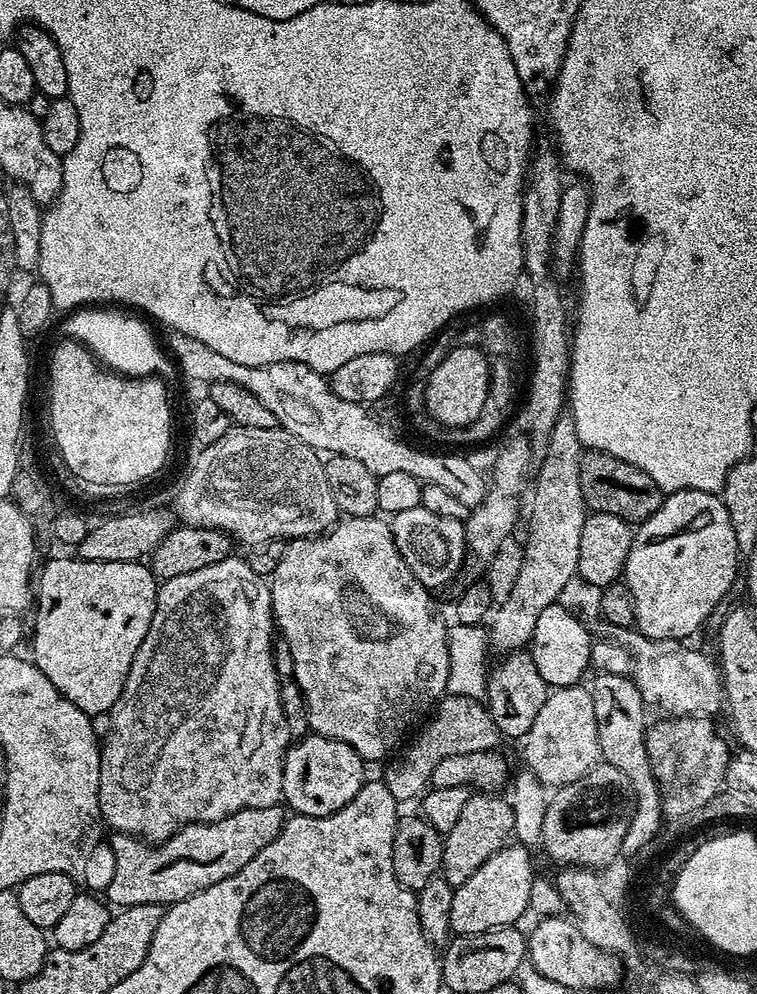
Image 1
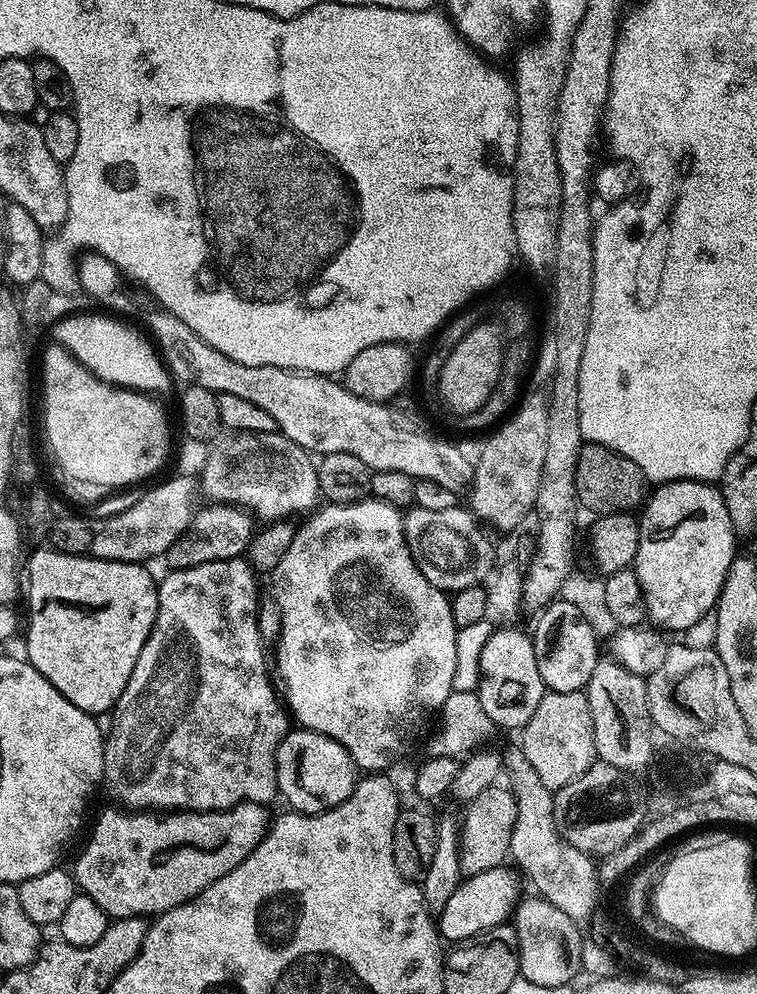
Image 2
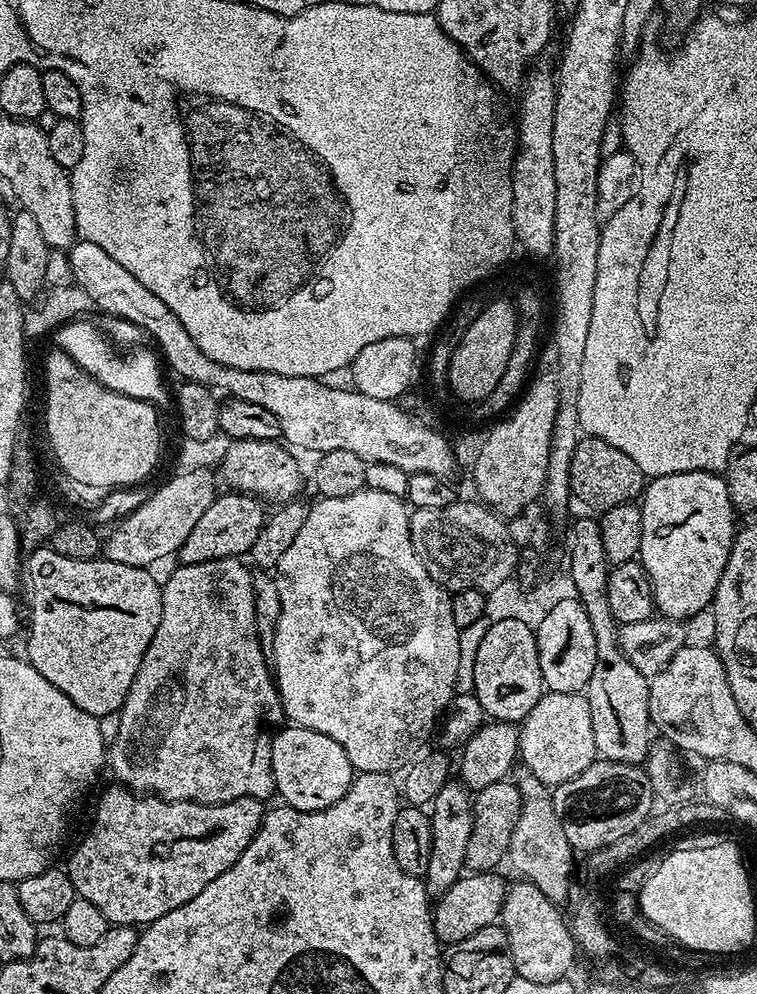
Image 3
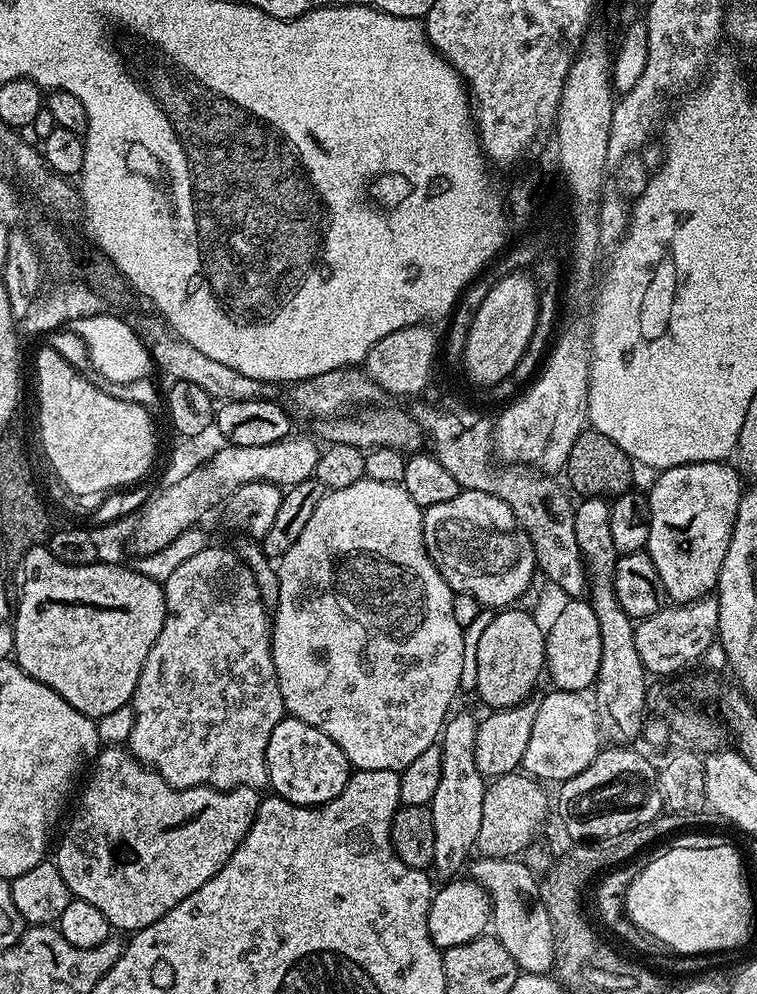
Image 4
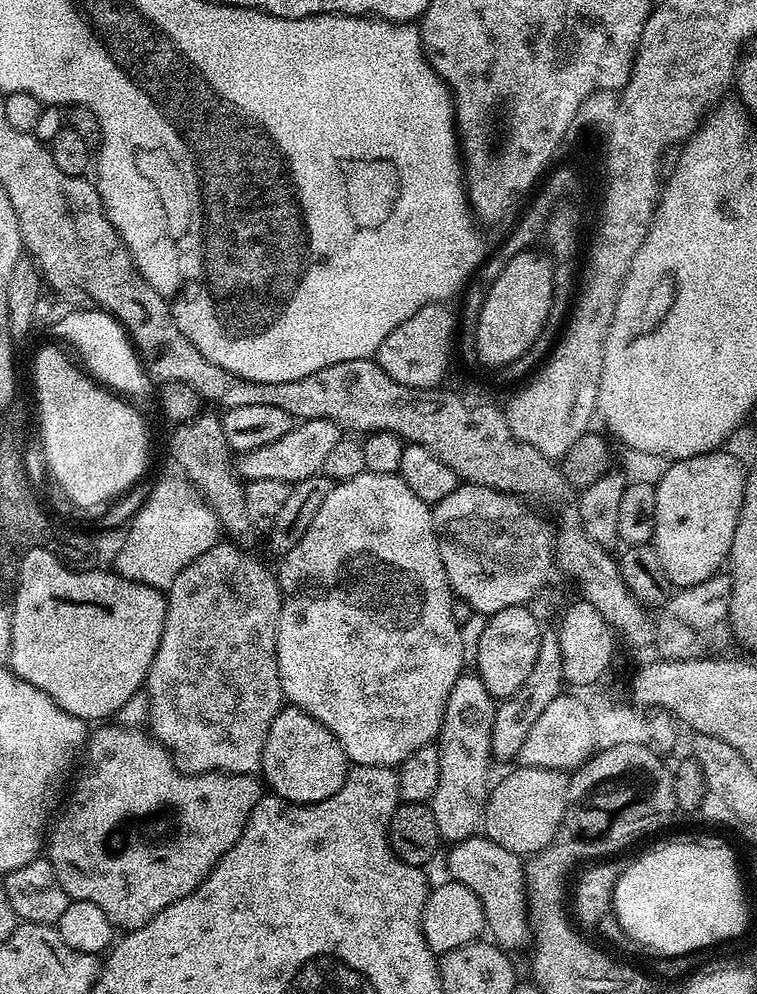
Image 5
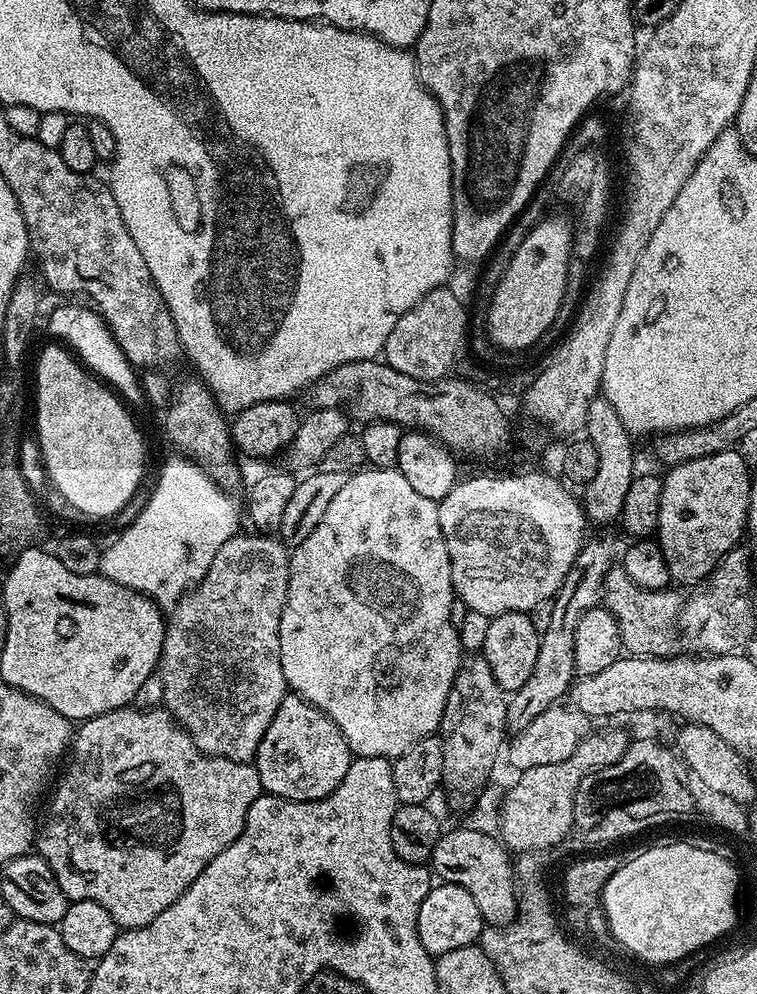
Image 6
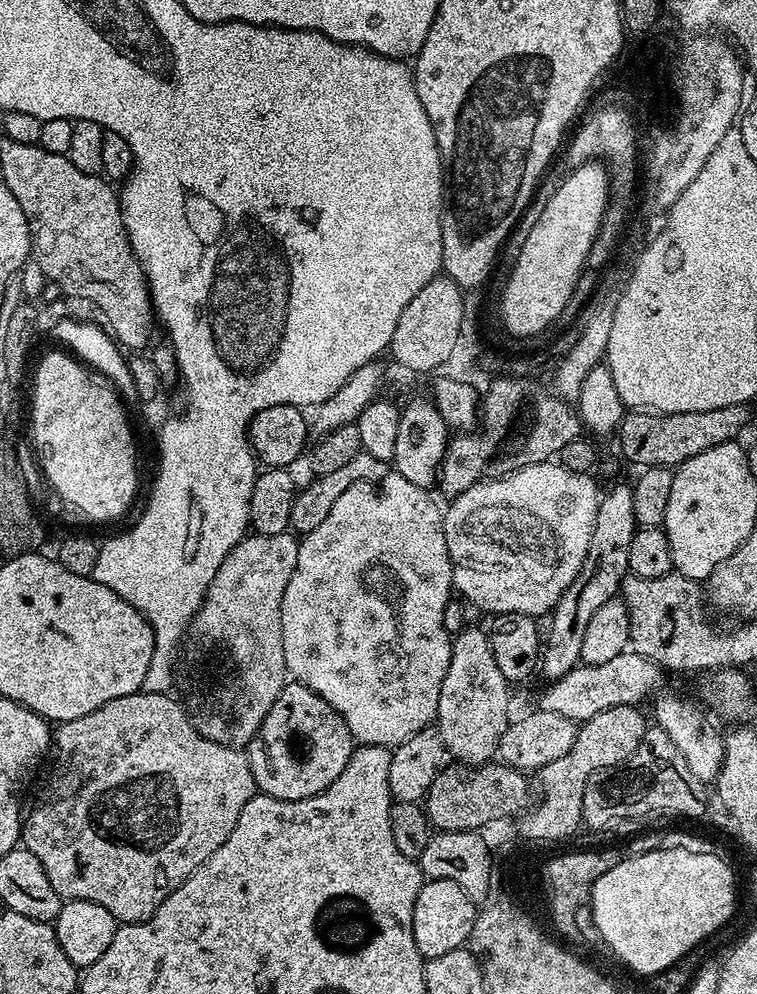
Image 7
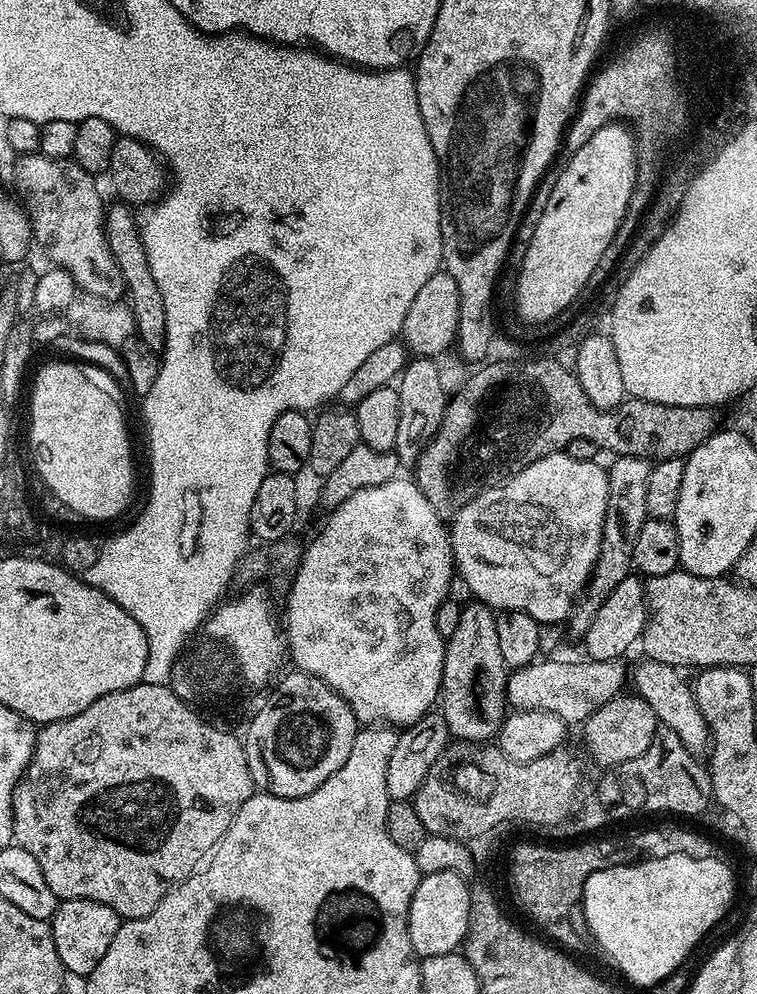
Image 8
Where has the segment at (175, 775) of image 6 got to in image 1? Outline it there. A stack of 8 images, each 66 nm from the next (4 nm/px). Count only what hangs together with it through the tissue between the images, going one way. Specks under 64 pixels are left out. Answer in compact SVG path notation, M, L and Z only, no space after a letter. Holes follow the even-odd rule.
M271 804L238 810L213 824L185 824L169 840L161 840L155 846L149 846L134 836L113 835L110 843L116 865L114 878L110 878L110 886L106 890L107 903L121 909L182 902L238 874L242 866L250 863L278 838L285 819L285 809L280 804Z

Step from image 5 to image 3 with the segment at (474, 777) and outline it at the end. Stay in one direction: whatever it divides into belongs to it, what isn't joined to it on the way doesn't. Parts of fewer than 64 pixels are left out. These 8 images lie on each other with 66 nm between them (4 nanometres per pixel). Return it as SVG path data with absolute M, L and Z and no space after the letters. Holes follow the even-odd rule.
M449 779L447 784L438 790L434 803L430 808L432 821L432 849L430 850L430 866L426 866L423 882L429 897L439 898L458 882L466 865L466 842L470 842L470 830L474 826L473 793L459 779Z

